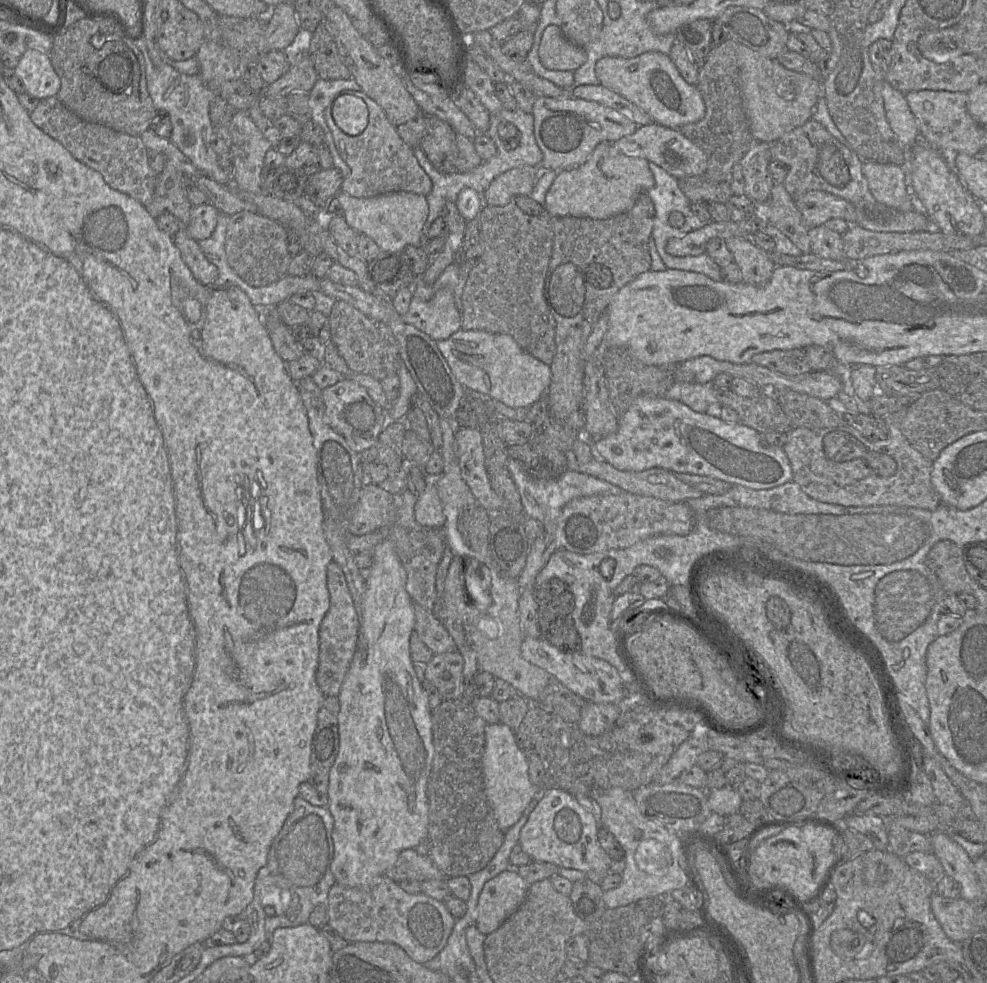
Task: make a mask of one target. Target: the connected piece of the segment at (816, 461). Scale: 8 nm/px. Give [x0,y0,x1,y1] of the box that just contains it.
[783,408,941,510]

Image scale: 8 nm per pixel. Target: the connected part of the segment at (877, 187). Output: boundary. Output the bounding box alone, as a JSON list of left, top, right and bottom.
[862,161,916,211]

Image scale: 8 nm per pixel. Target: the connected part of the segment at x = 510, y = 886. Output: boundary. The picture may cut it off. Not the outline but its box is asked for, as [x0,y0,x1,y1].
[477,867,529,935]

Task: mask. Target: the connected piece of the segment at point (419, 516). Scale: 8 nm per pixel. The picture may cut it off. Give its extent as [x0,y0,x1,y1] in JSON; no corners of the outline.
[414,478,446,528]

